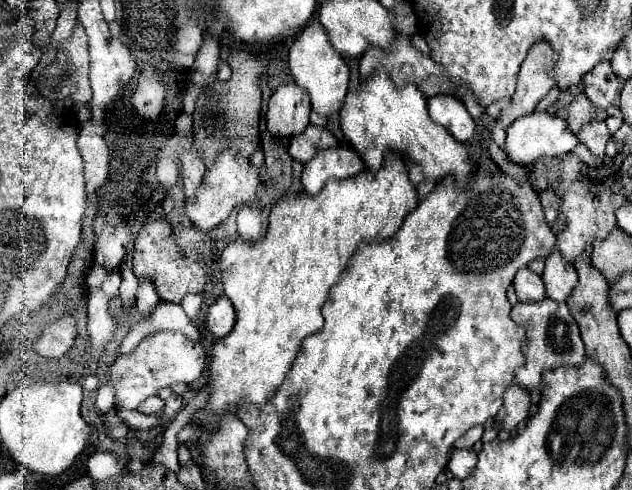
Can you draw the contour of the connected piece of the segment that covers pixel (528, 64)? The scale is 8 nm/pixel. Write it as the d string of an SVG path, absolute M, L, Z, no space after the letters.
M547 42L535 44L531 48L529 56L521 64L517 76L517 90L511 98L511 106L503 110L499 118L495 118L497 122L503 124L505 130L517 118L531 114L537 108L539 100L555 86L555 82L551 82L551 76L547 76L549 60L551 60L551 48L547 48Z

